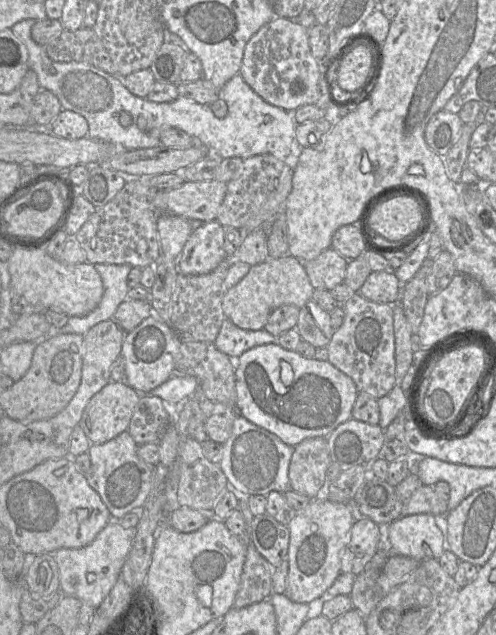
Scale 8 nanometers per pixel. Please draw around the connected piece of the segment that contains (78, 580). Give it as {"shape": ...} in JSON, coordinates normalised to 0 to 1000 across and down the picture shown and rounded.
{"shape":[[[226,819],[194,843],[190,850],[165,863],[123,863],[103,872],[119,894],[121,931],[149,939],[167,951],[196,957],[234,920],[262,869],[274,831],[250,831]]]}

